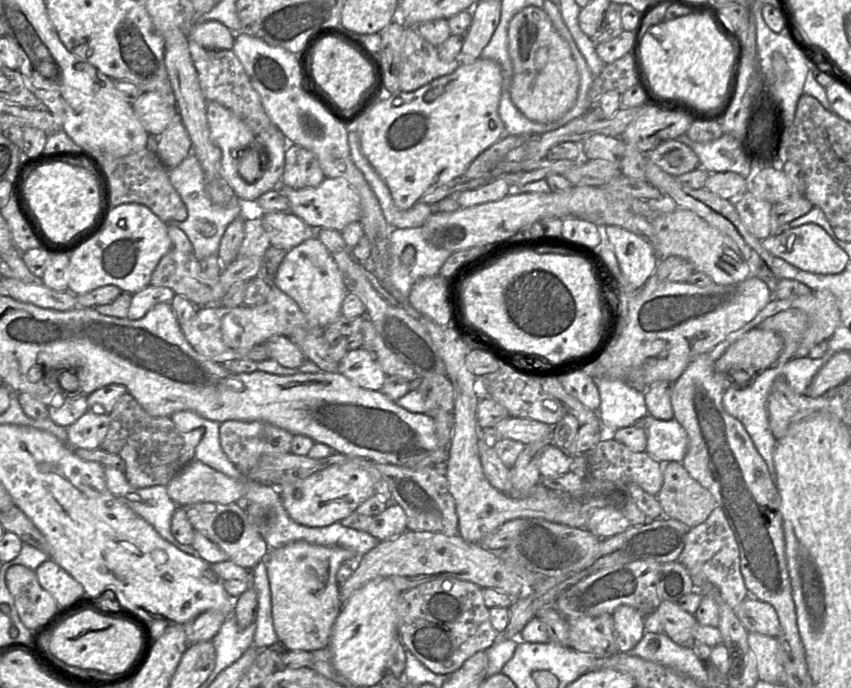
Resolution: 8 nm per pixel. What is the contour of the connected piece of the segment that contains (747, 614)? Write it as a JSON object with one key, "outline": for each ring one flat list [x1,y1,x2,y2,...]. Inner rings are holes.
{"outline":[[748,596,736,609,736,613,749,633,759,633,775,638,780,635,778,615,770,604]]}

